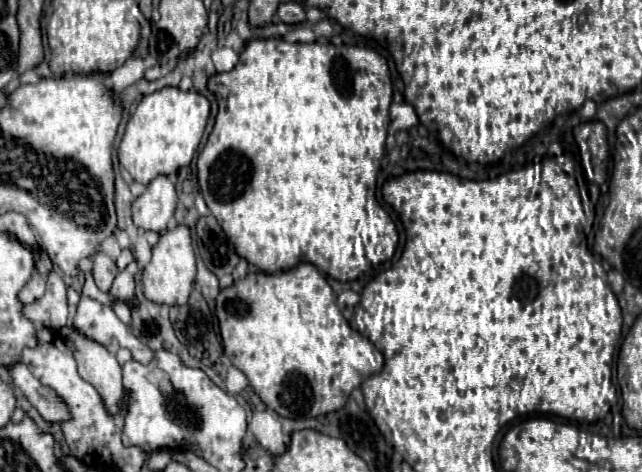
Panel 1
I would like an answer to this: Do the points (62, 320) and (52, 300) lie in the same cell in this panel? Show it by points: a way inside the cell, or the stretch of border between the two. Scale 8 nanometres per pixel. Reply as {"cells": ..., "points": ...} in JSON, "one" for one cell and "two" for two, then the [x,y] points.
{"cells":"one","points":[[59,310]]}

